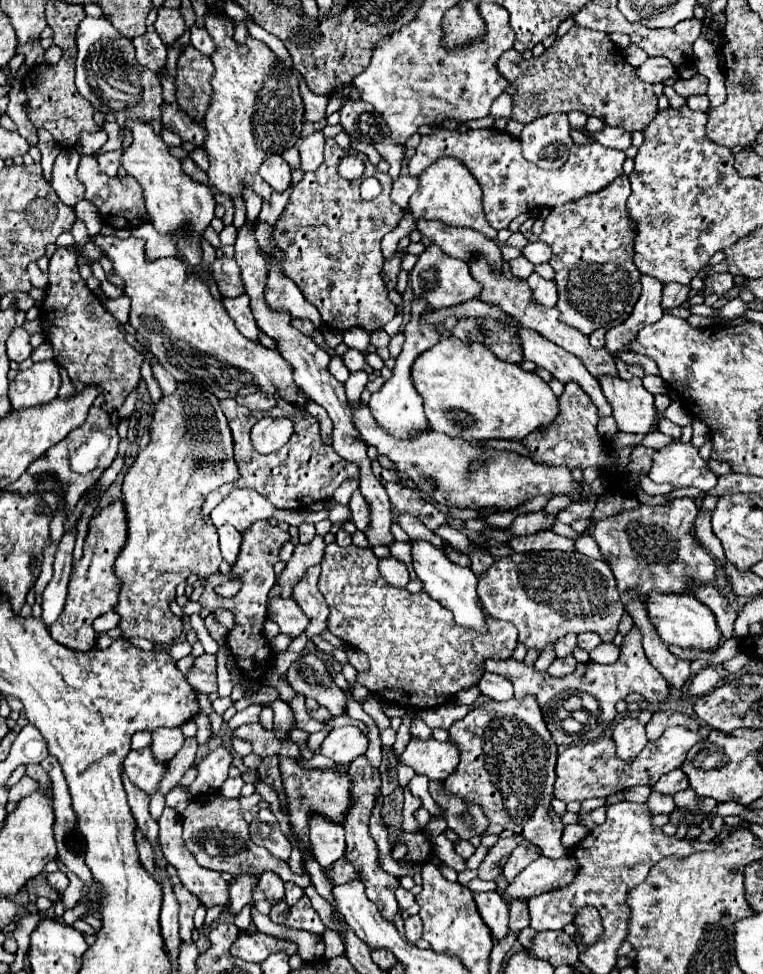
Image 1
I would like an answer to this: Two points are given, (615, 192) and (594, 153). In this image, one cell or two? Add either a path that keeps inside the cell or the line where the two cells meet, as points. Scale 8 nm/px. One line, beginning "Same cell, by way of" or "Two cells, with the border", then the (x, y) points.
Two cells, with the border (551, 210), (566, 203), (575, 203), (586, 195), (593, 195), (598, 191), (602, 191), (610, 183), (613, 183), (616, 177), (623, 174)

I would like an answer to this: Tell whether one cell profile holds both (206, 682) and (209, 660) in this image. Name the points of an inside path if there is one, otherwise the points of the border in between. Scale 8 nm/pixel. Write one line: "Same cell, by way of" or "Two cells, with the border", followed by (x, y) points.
Two cells, with the border (194, 666), (196, 671), (216, 674)

